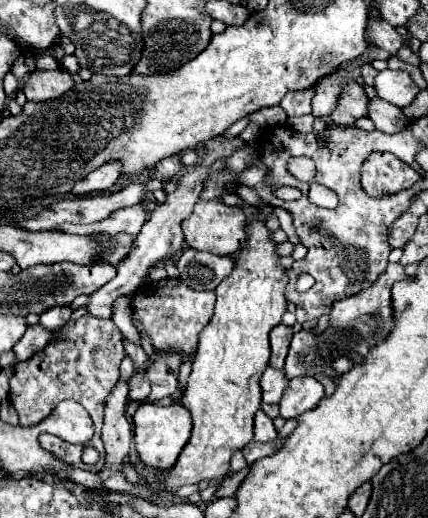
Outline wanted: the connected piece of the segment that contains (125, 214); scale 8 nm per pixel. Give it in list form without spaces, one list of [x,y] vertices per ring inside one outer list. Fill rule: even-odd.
[[[134,205],[134,207],[128,207],[124,211],[114,211],[108,219],[104,219],[100,223],[92,223],[92,225],[64,225],[64,227],[60,227],[60,231],[76,233],[76,235],[128,233],[128,235],[136,237],[140,233],[144,221],[146,221],[144,207],[142,205]]]

